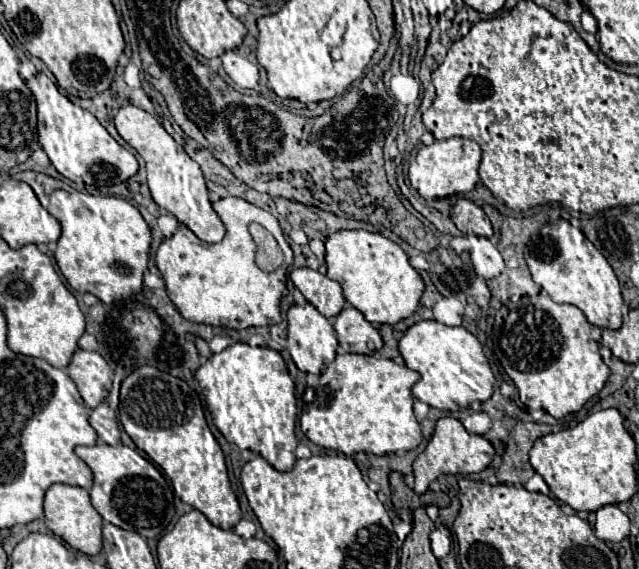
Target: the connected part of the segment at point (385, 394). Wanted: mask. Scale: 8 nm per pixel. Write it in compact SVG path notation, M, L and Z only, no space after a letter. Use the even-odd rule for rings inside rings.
M337 354L333 364L319 376L319 384L303 394L301 430L311 442L341 450L345 456L357 452L383 456L397 450L413 450L421 444L421 426L413 414L411 394L411 386L417 380L417 372L387 358Z

